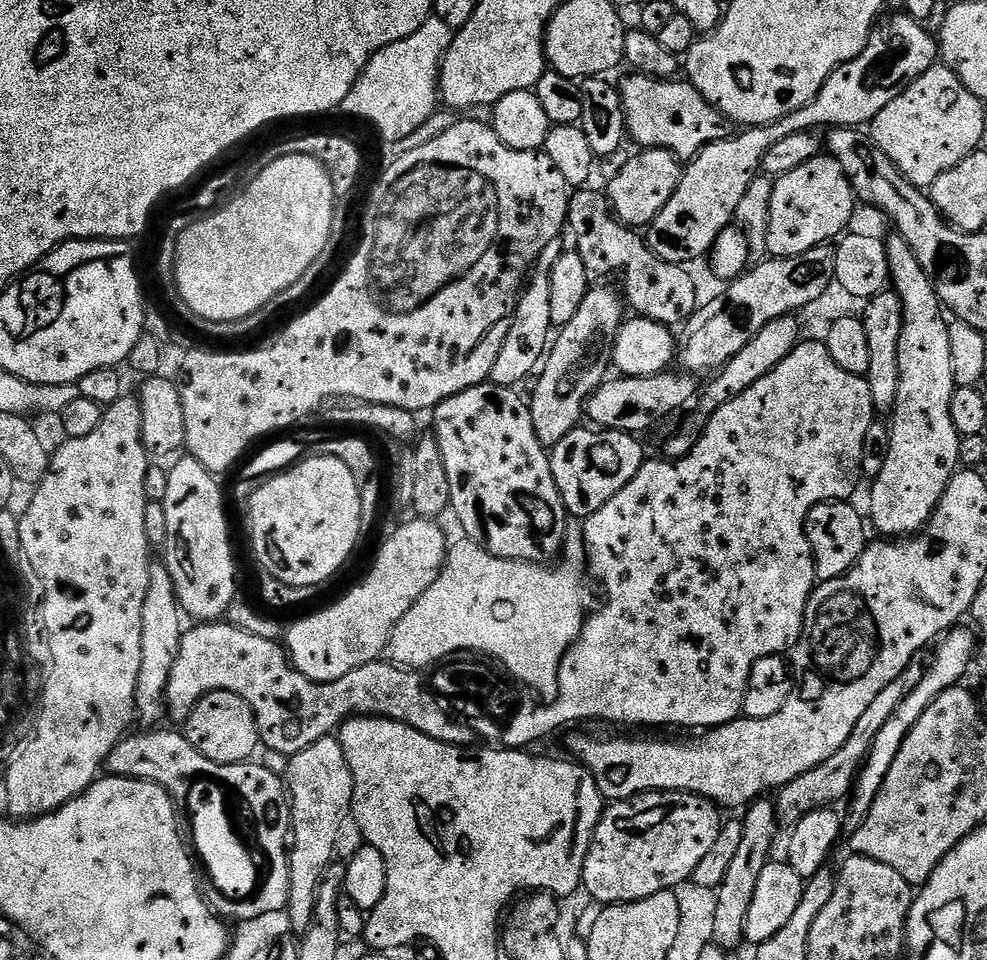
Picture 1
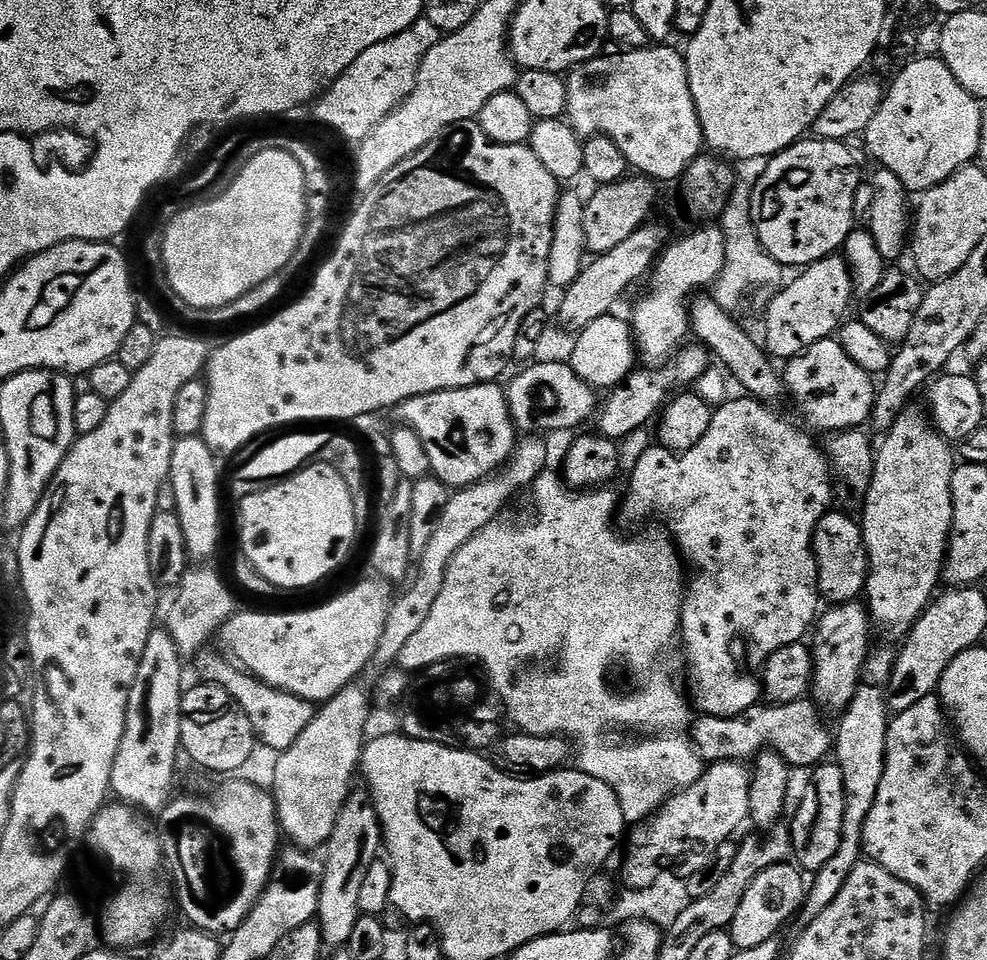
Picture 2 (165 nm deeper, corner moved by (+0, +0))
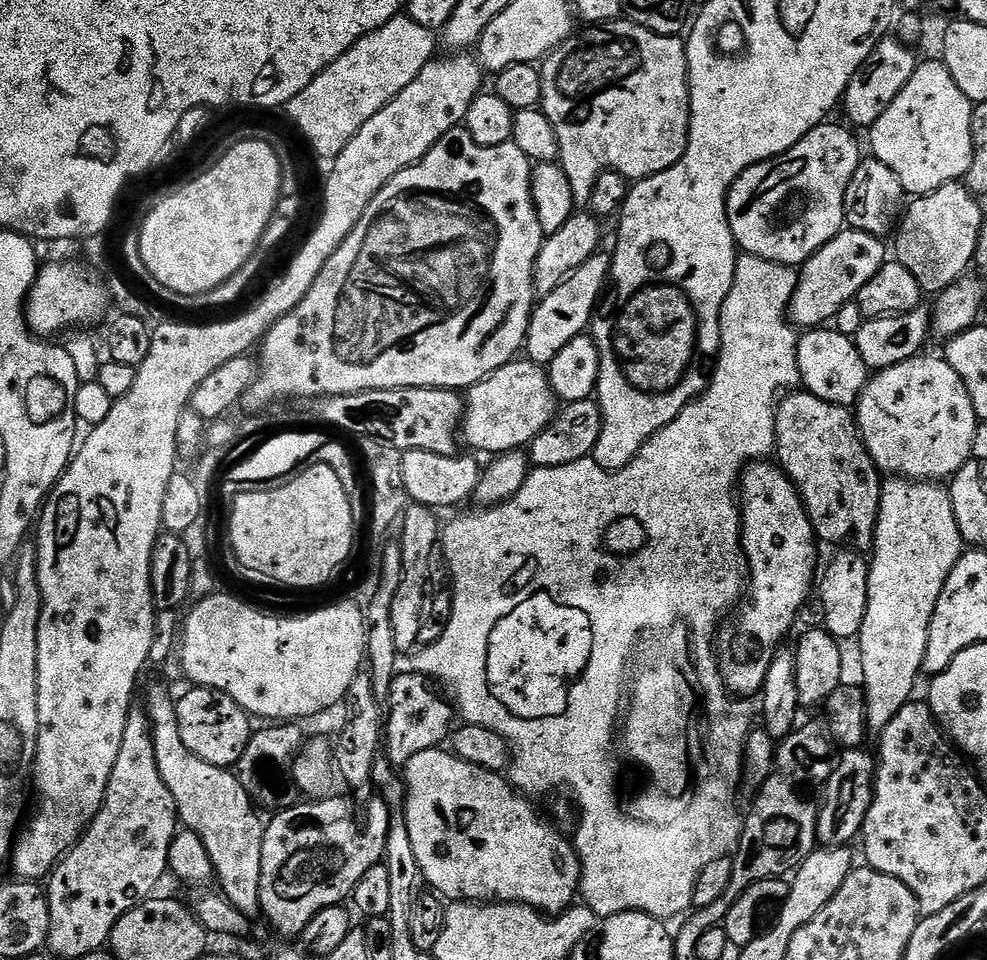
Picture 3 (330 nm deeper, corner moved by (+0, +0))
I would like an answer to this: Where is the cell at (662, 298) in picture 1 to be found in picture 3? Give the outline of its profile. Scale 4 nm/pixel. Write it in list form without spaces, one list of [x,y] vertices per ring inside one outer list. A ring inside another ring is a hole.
[[[792,390],[781,399],[776,408],[776,451],[775,459],[783,468],[786,475],[792,479],[794,487],[800,491],[800,497],[804,503],[804,508],[808,511],[808,517],[812,523],[812,529],[816,531],[817,537],[828,544],[837,544],[835,547],[840,550],[851,550],[861,554],[867,553],[871,549],[874,538],[876,537],[876,523],[878,522],[878,510],[880,509],[880,485],[882,483],[882,473],[877,468],[876,463],[870,458],[866,450],[864,440],[860,437],[860,427],[856,425],[856,418],[852,408],[843,408],[837,404],[826,402],[818,398],[813,392],[807,390]]]

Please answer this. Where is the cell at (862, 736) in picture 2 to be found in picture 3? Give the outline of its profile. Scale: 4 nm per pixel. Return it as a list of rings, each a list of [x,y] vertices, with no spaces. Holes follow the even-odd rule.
[[[903,478],[881,483],[876,537],[868,565],[870,607],[858,637],[866,714],[873,733],[883,732],[894,714],[913,699],[916,679],[924,672],[930,622],[942,586],[965,551],[954,518],[952,493],[943,483]]]

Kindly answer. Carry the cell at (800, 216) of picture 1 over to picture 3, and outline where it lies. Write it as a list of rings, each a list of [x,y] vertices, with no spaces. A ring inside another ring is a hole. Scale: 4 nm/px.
[[[825,122],[817,126],[814,130],[810,130],[810,134],[806,134],[800,139],[793,148],[786,150],[781,156],[775,156],[773,160],[767,160],[761,164],[752,164],[745,172],[732,183],[732,189],[728,192],[728,220],[732,223],[732,233],[736,239],[739,251],[749,256],[757,256],[763,260],[769,260],[775,264],[787,264],[789,266],[802,266],[810,259],[818,250],[822,250],[822,246],[826,246],[826,242],[838,235],[846,224],[846,208],[844,212],[844,203],[846,205],[850,200],[850,189],[853,187],[855,172],[859,168],[862,159],[860,153],[860,144],[847,132],[849,129],[843,123],[832,124],[833,122]]]

